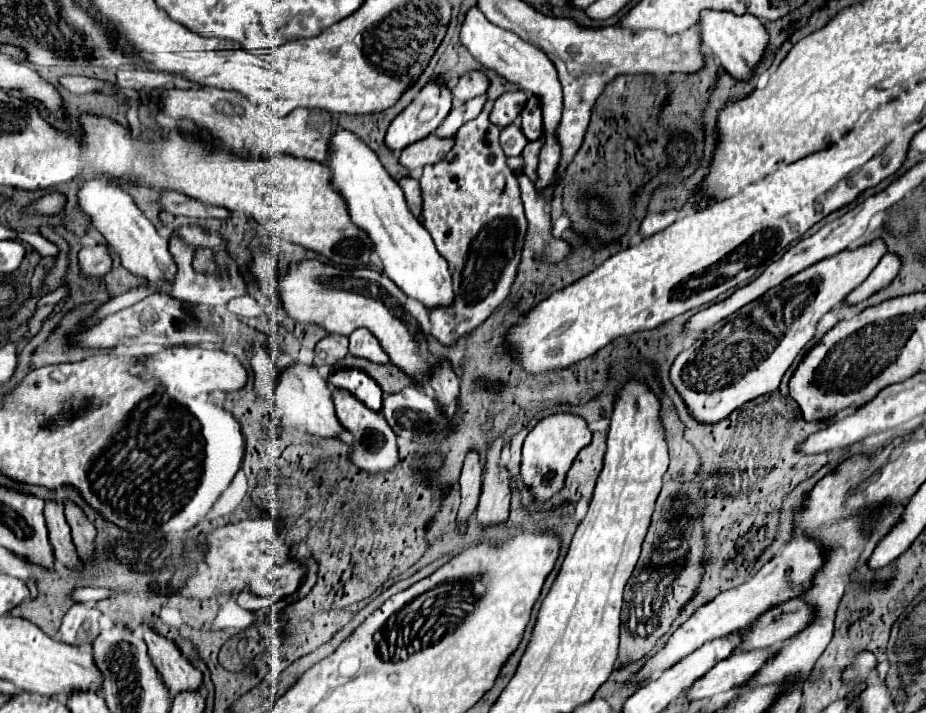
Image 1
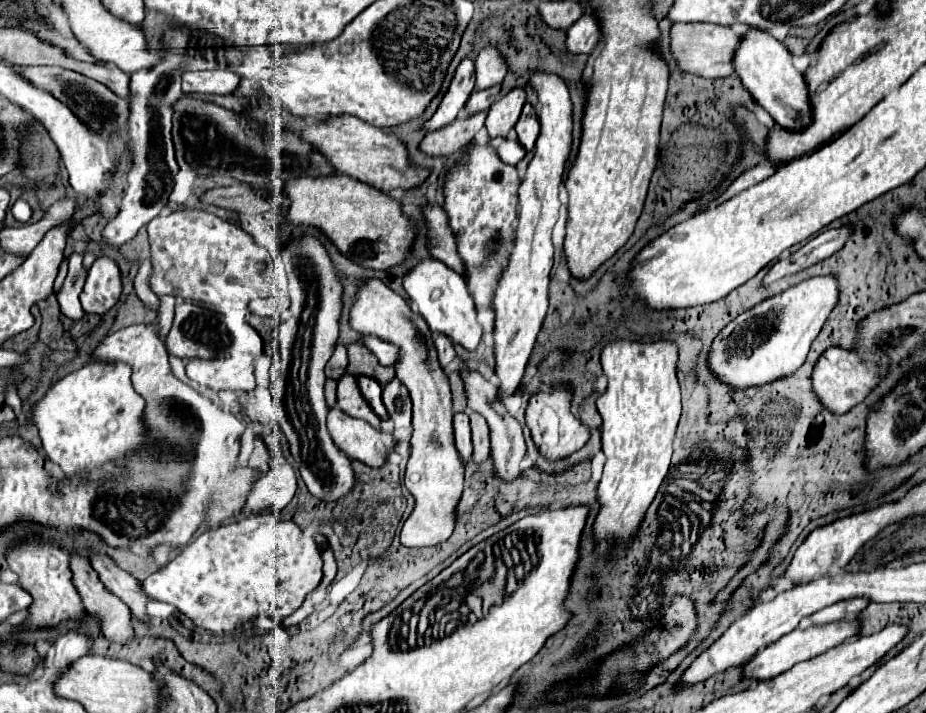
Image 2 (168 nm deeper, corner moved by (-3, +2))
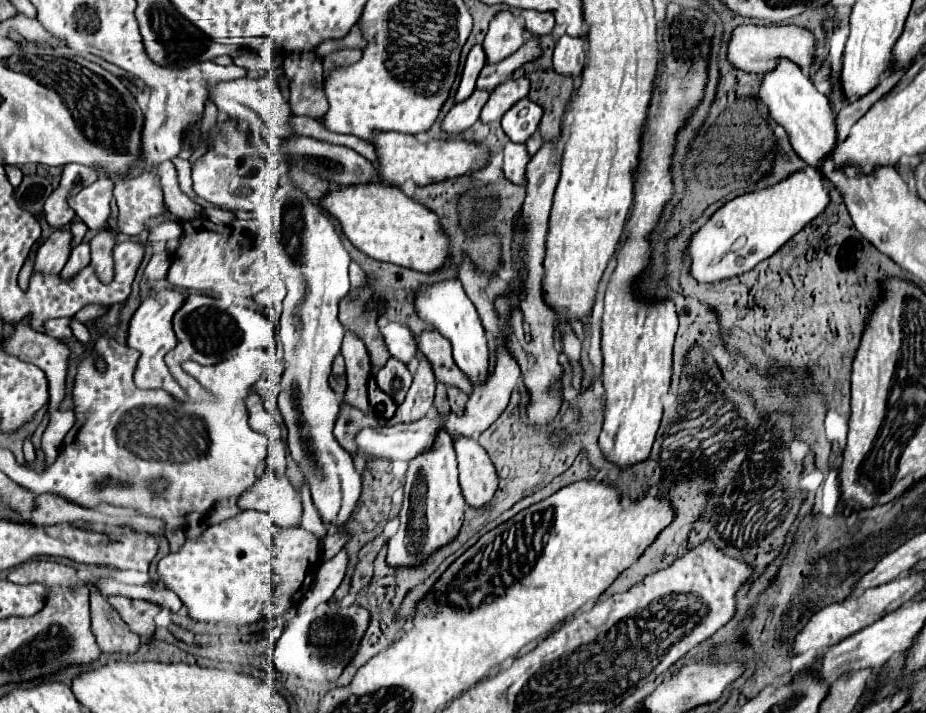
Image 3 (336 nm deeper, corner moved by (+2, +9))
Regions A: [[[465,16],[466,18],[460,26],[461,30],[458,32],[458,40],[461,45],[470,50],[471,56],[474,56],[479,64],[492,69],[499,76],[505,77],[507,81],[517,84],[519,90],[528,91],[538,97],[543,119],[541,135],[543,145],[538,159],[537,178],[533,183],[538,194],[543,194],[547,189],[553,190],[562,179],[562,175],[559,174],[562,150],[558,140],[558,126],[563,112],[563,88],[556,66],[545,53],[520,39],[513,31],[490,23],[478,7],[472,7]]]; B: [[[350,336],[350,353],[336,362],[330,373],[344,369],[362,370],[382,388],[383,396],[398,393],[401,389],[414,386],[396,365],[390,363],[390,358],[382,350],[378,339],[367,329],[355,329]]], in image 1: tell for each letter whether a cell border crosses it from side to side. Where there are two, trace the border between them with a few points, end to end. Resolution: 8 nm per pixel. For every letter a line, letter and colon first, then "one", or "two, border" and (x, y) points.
A: one
B: two, border (352, 355), (378, 363), (389, 362)

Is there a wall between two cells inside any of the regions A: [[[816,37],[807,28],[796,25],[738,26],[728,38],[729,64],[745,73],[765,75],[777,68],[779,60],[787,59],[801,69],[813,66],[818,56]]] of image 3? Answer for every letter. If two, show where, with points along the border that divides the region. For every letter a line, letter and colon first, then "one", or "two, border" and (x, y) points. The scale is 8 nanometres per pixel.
A: one

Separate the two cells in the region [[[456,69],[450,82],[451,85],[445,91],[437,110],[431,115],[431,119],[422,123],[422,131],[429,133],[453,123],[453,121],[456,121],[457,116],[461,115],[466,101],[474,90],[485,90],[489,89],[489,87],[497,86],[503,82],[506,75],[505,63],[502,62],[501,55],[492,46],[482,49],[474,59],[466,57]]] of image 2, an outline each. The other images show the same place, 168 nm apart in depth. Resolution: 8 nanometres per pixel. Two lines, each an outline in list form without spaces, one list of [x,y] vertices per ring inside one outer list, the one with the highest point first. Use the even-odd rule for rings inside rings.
[[[492,46],[485,47],[474,57],[475,87],[474,90],[485,90],[503,82],[506,66],[502,57]]]
[[[466,57],[456,69],[451,85],[445,91],[437,110],[431,115],[431,119],[422,123],[422,131],[429,133],[441,129],[456,121],[457,116],[461,115],[475,87],[474,59]]]

